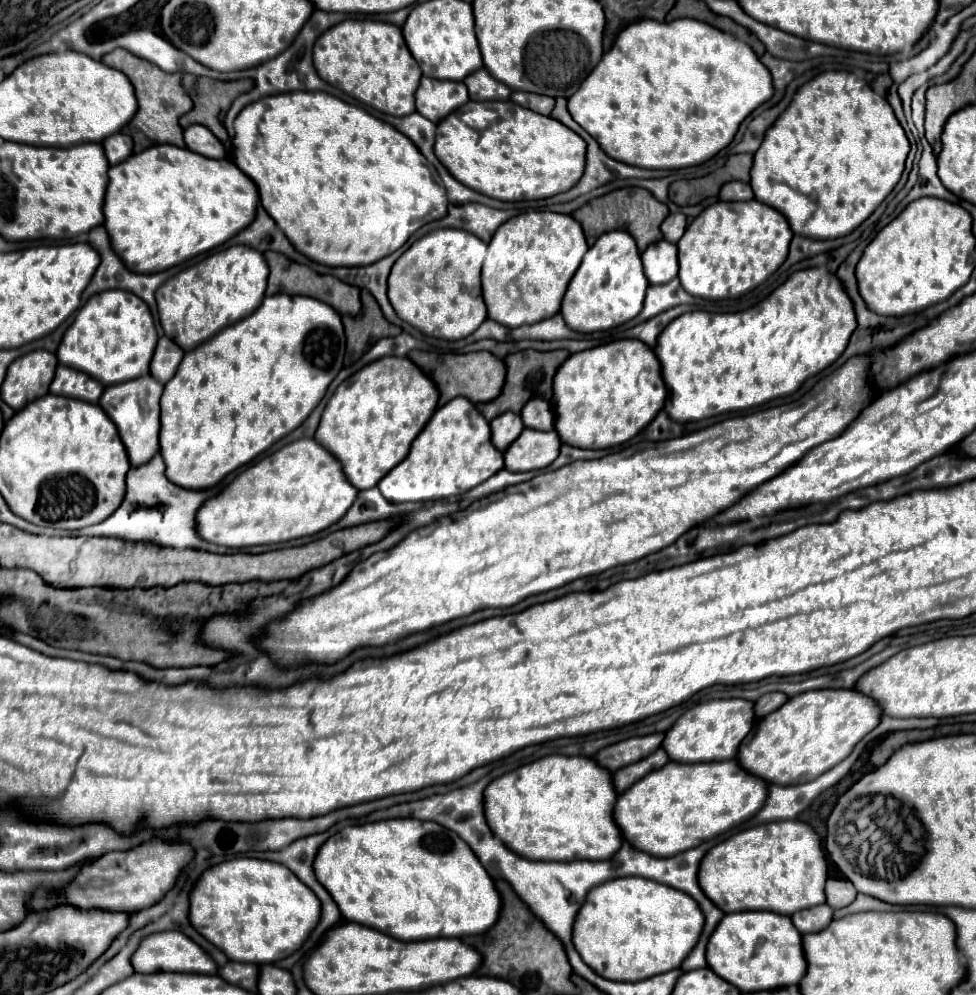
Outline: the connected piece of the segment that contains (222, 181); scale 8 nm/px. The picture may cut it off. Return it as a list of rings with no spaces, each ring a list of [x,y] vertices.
[[[152,145],[110,167],[110,183],[104,199],[104,227],[116,255],[134,273],[158,273],[184,263],[248,227],[256,215],[258,189],[228,159],[208,159],[174,145]]]

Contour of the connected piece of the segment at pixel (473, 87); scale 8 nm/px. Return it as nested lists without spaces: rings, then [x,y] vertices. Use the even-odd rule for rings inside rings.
[[[478,69],[472,75],[468,75],[464,79],[464,83],[468,85],[468,93],[472,101],[504,101],[510,99],[510,89],[496,81],[486,69]]]

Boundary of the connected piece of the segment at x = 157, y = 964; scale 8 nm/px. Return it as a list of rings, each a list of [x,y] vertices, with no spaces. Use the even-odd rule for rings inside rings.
[[[162,931],[144,937],[132,955],[132,967],[138,973],[156,973],[156,971],[178,971],[178,973],[216,973],[216,963],[212,957],[202,951],[192,939],[180,931]]]

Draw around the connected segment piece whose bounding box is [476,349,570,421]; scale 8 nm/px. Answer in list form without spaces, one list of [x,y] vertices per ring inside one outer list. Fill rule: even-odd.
[[[526,349],[526,351],[518,351],[518,353],[510,353],[508,357],[504,357],[506,367],[508,367],[508,375],[506,375],[506,385],[500,393],[500,397],[496,397],[490,403],[482,403],[476,405],[478,411],[492,421],[496,415],[502,415],[506,411],[516,411],[520,413],[522,405],[530,399],[552,399],[552,381],[554,375],[558,371],[558,367],[570,357],[570,351],[566,349],[556,349],[556,351],[536,351],[536,349]]]

